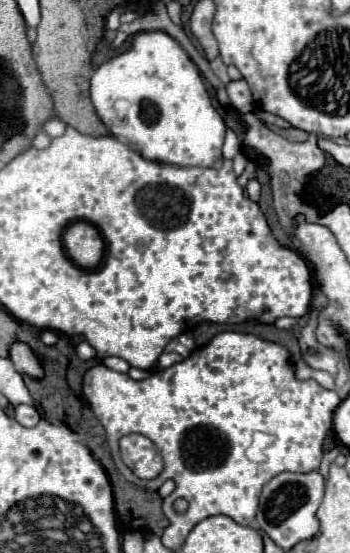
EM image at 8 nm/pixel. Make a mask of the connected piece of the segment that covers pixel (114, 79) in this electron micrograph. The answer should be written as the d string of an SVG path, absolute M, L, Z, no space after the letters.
M136 33L128 51L94 71L90 99L110 133L128 141L144 159L180 167L212 167L222 159L226 123L212 107L198 67L168 33Z

